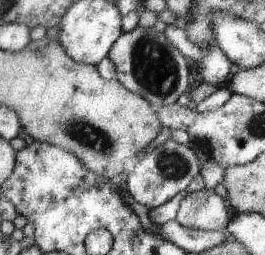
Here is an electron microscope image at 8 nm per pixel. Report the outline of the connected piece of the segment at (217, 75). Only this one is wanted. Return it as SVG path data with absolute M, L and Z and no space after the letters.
M217 43L204 48L202 55L203 57L197 67L197 74L202 78L202 82L215 85L219 89L219 84L226 82L228 78L230 79L233 63Z

